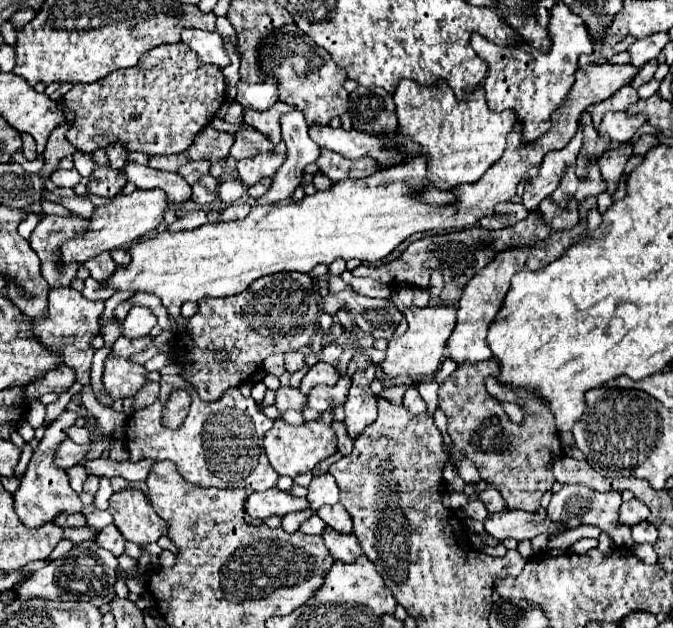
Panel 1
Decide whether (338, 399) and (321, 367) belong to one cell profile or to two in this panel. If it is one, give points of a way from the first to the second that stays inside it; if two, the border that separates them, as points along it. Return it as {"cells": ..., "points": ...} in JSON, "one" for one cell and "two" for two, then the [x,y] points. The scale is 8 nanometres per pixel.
{"cells":"two","points":[[306,396],[309,394],[309,391],[314,386],[336,386],[336,384],[338,384],[342,376]]}

